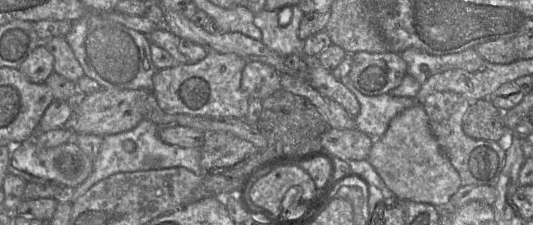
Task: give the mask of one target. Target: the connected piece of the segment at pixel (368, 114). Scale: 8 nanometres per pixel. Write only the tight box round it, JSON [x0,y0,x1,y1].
[341,76,416,139]

